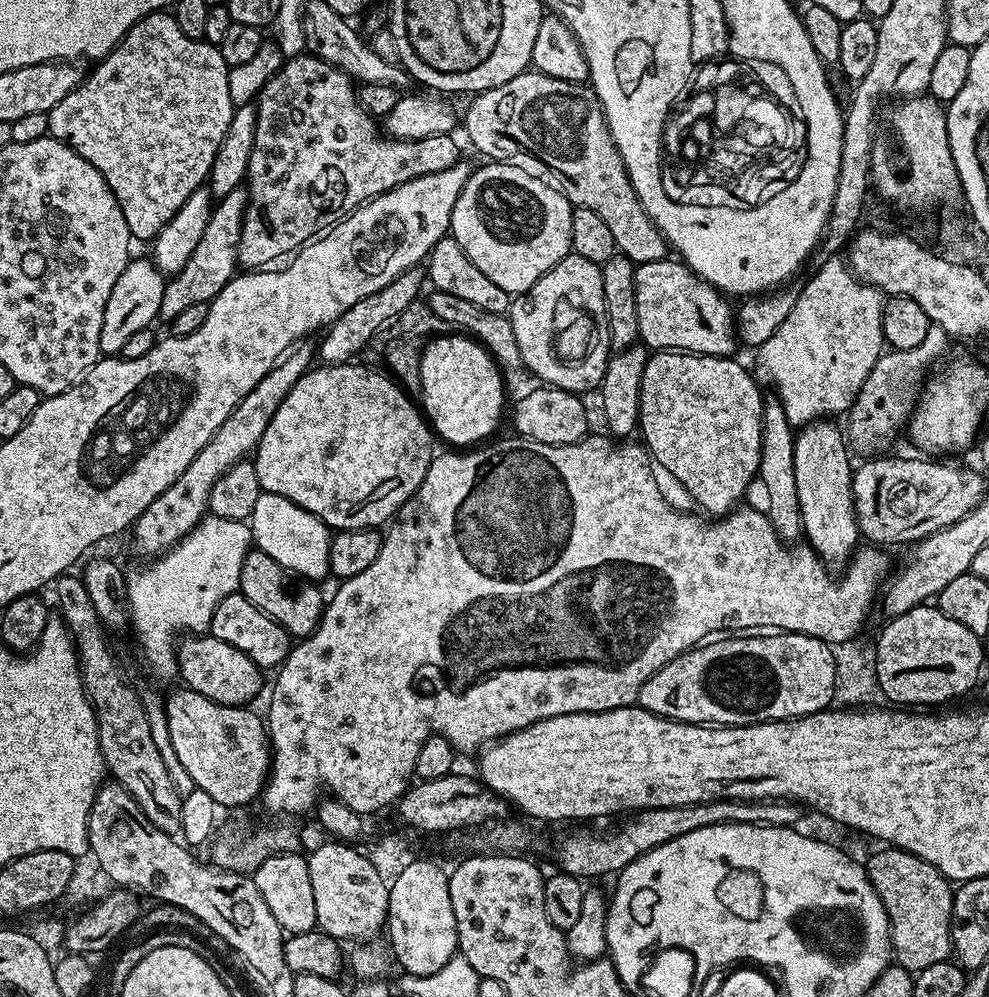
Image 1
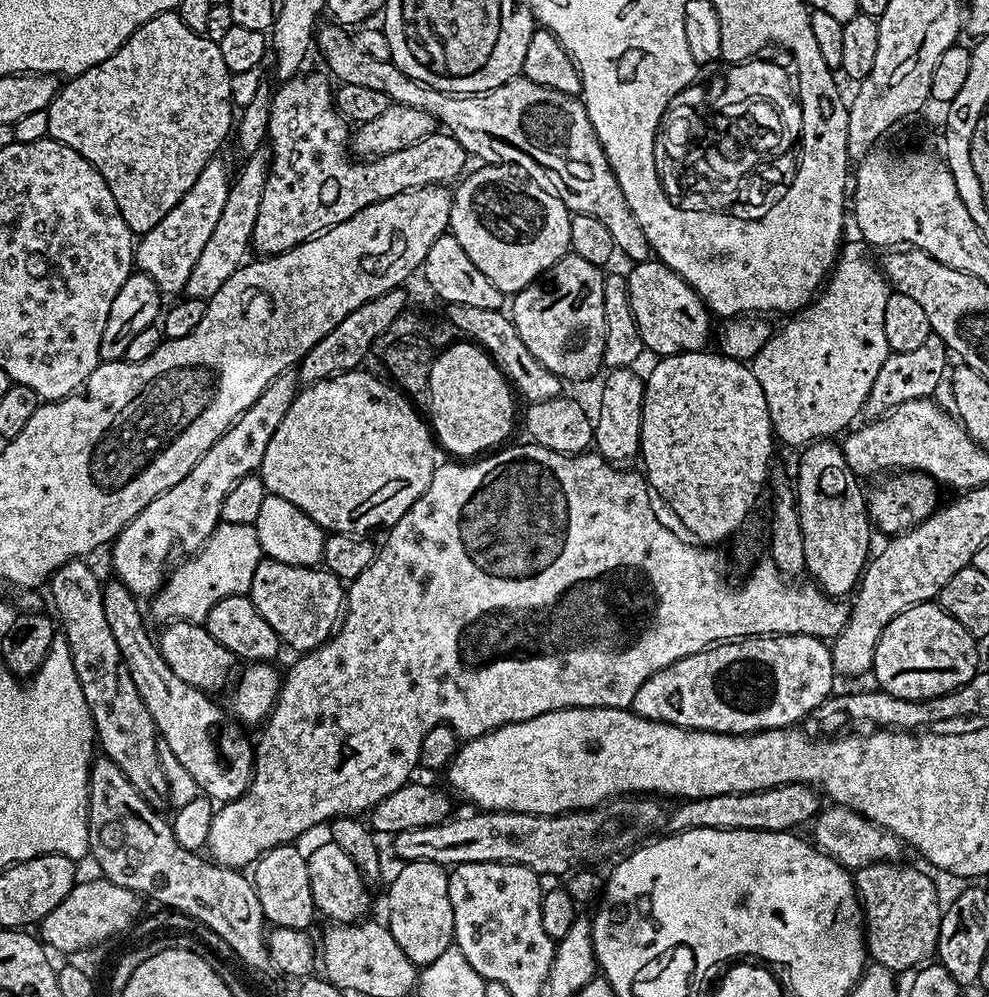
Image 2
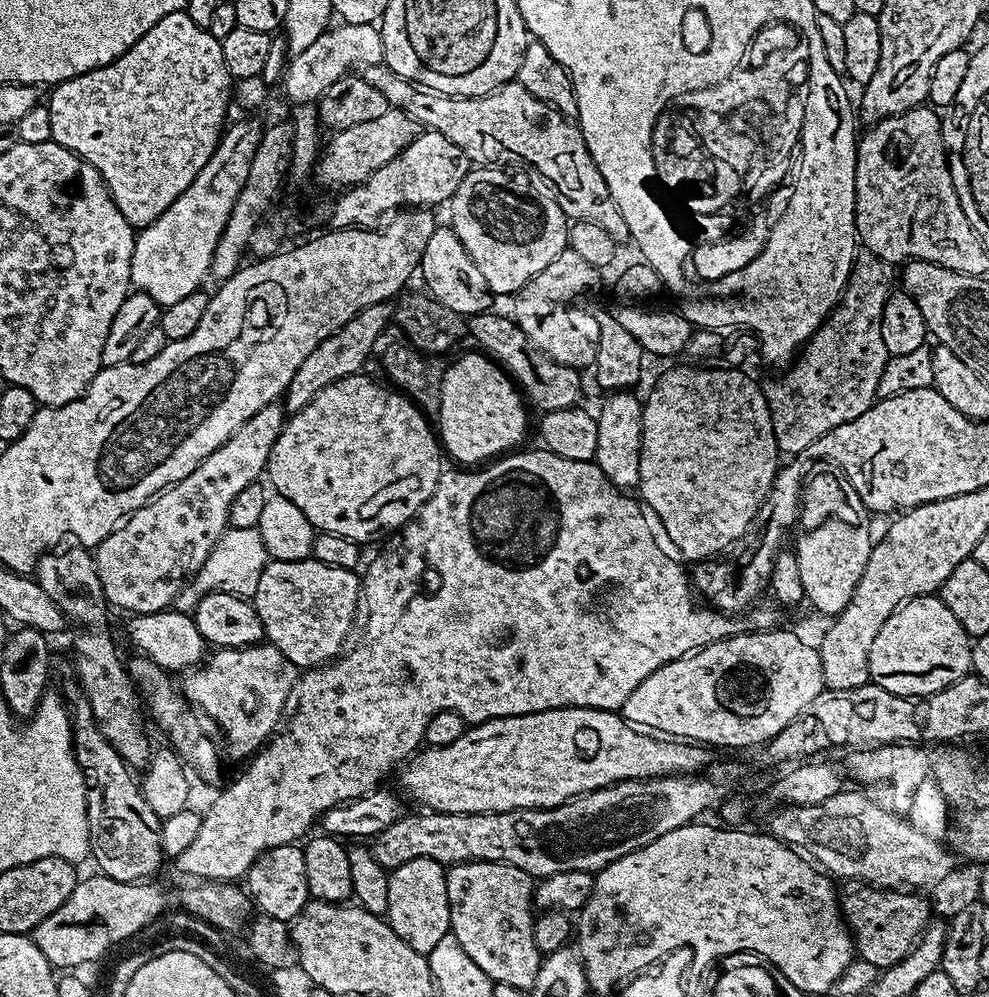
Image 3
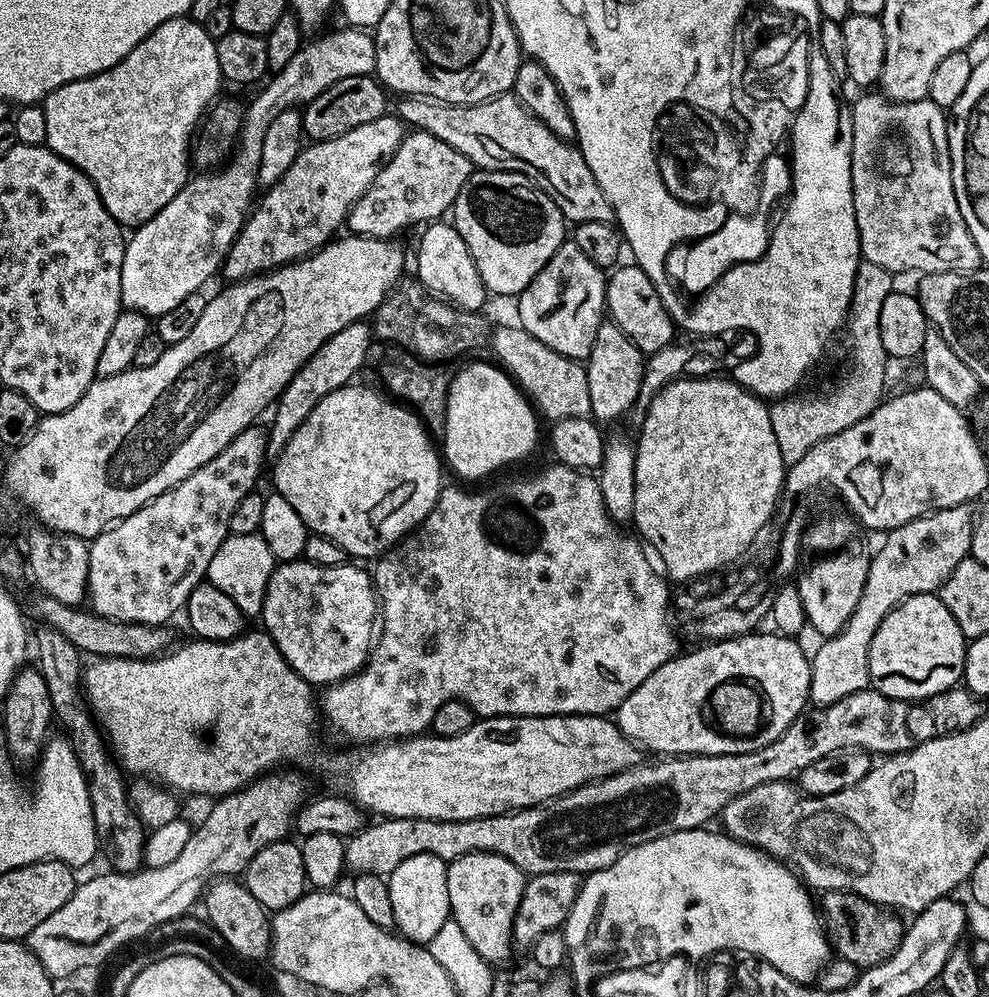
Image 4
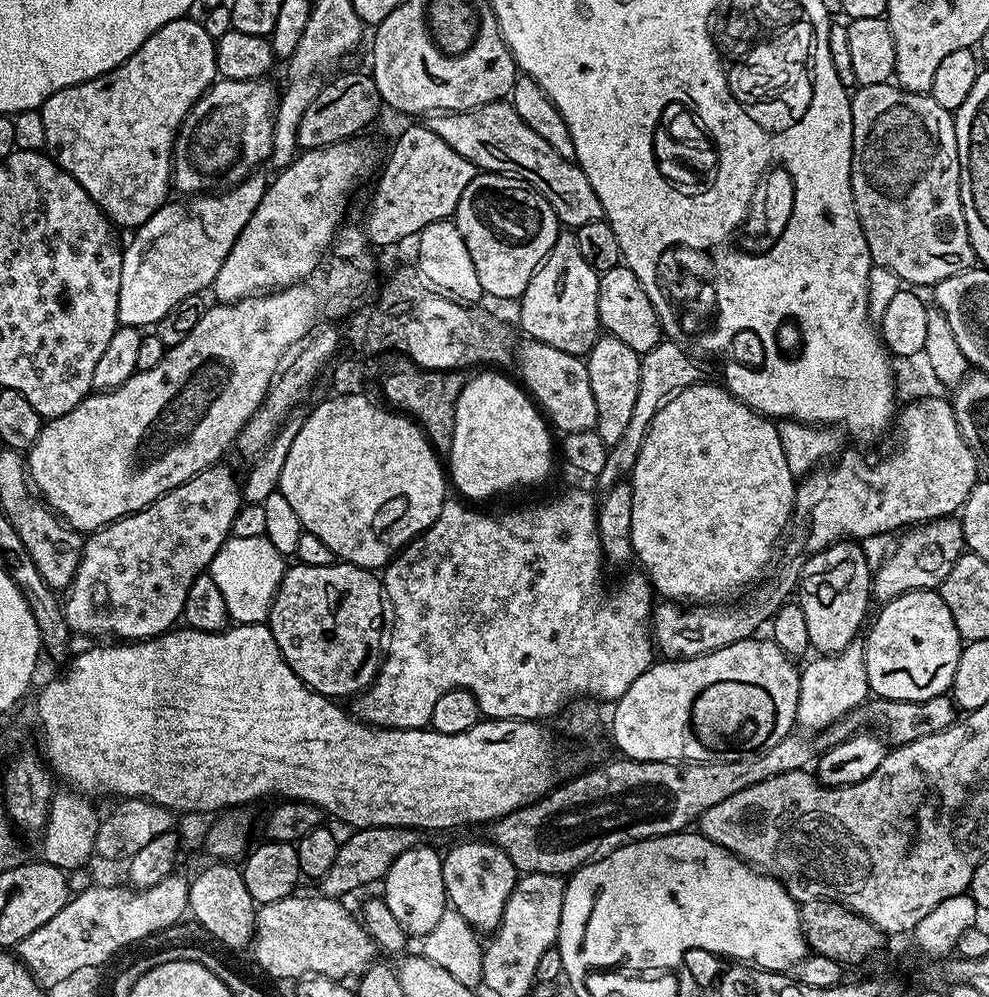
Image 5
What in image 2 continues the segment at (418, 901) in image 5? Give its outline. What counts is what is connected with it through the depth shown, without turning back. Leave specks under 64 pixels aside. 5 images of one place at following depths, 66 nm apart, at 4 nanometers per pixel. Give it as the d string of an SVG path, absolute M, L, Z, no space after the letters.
M407 862L404 868L392 880L392 889L388 892L388 920L386 926L394 934L394 942L402 946L402 954L410 958L410 962L423 966L434 962L447 948L454 944L454 910L450 906L448 893L448 872L445 865L434 862Z

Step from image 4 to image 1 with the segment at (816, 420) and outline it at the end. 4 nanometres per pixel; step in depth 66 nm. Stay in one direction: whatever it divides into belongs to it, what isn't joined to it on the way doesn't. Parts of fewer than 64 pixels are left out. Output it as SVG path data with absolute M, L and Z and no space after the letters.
M835 255L821 269L813 271L808 281L805 282L804 288L801 287L797 294L797 302L794 304L793 310L783 319L782 324L778 326L778 330L766 339L764 345L755 349L756 368L754 367L754 375L761 385L767 386L772 384L775 399L779 400L782 410L786 410L786 418L792 423L793 429L799 430L805 424L811 424L814 420L822 420L825 418L836 418L836 415L847 413L849 408L855 402L855 396L862 387L862 382L866 381L867 375L874 369L874 364L878 362L881 353L885 351L884 331L882 330L882 310L884 309L885 297L874 286L864 284L857 276L852 273L848 266L848 261L843 255Z

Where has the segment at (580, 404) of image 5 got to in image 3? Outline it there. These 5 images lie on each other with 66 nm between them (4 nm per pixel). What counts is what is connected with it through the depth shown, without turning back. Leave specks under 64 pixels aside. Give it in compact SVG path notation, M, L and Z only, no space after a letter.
M489 310L469 316L466 320L466 332L469 337L472 335L481 344L479 347L508 373L518 385L519 391L527 397L530 404L532 399L533 406L540 408L541 413L574 408L581 403L581 373L570 366L554 362L541 348L535 348L511 315L499 316L496 310Z

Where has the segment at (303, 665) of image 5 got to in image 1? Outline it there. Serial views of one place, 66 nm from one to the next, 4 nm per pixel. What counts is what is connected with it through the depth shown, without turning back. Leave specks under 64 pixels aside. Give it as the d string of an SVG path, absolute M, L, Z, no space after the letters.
M258 547L248 549L246 558L242 562L239 592L258 610L262 610L274 622L281 624L293 638L308 636L320 624L320 616L324 613L326 596L319 592L315 583L303 578L293 578L281 564L274 562Z

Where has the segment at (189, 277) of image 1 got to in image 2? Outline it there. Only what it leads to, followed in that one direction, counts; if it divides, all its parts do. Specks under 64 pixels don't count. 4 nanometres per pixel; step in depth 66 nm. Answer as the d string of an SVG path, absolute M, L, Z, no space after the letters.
M262 147L243 161L240 173L235 173L230 190L226 194L226 206L218 217L206 247L194 262L194 270L190 270L190 278L186 282L183 295L194 299L207 301L213 292L222 290L222 286L240 265L249 259L248 252L252 248L252 234L254 232L254 218L258 218L258 205L262 203L262 192L266 190L268 181L268 162L270 152L267 147Z

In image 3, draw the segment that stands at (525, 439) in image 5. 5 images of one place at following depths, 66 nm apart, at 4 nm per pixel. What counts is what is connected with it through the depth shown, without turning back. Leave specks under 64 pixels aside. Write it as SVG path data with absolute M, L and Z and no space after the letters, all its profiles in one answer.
M468 352L465 356L458 357L449 368L443 369L440 378L438 440L443 451L447 455L449 452L454 459L461 460L464 463L461 465L464 466L476 466L513 451L519 445L516 443L523 438L524 431L528 428L528 416L524 413L525 401L517 385L499 364L493 362L487 355L476 352Z

